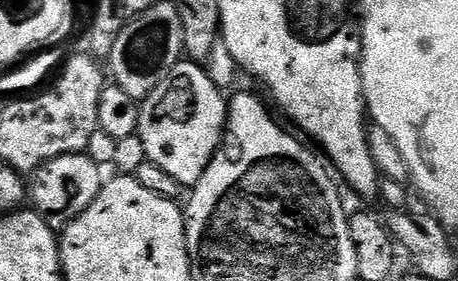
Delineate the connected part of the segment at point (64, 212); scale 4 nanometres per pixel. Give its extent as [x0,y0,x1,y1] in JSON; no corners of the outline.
[29,153,105,229]

